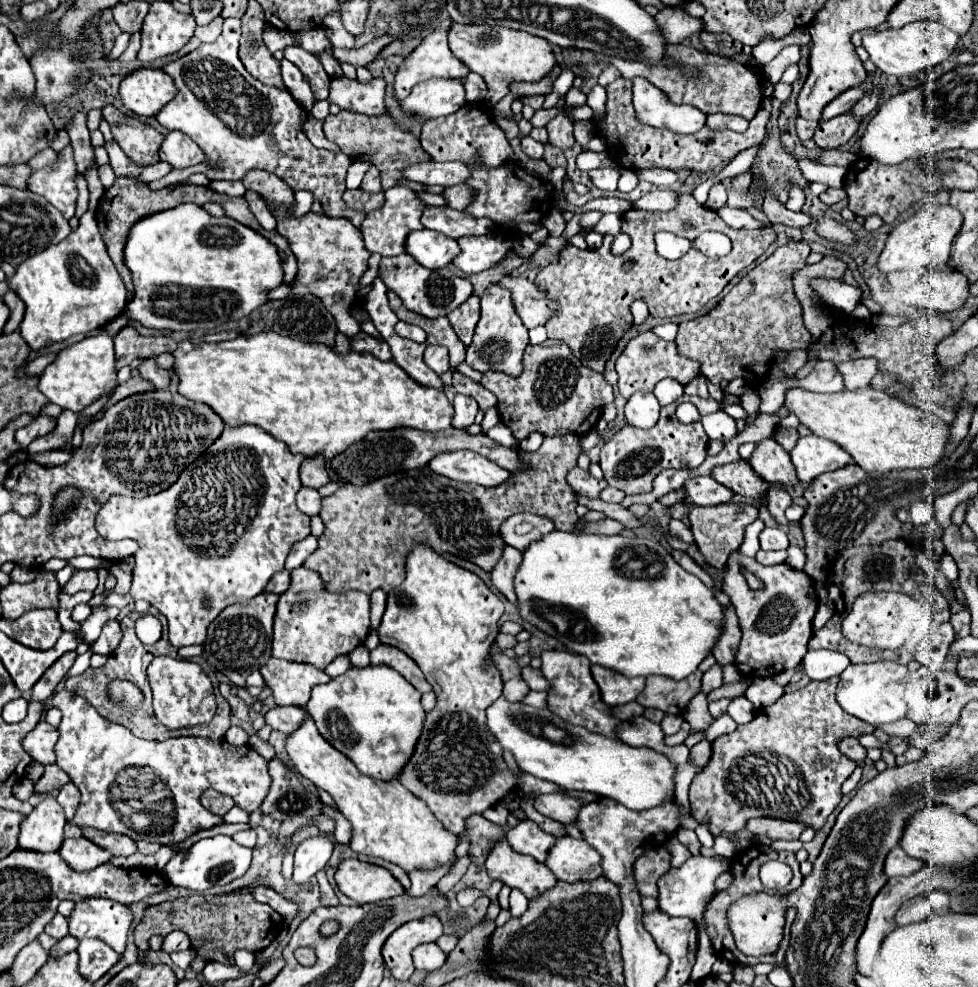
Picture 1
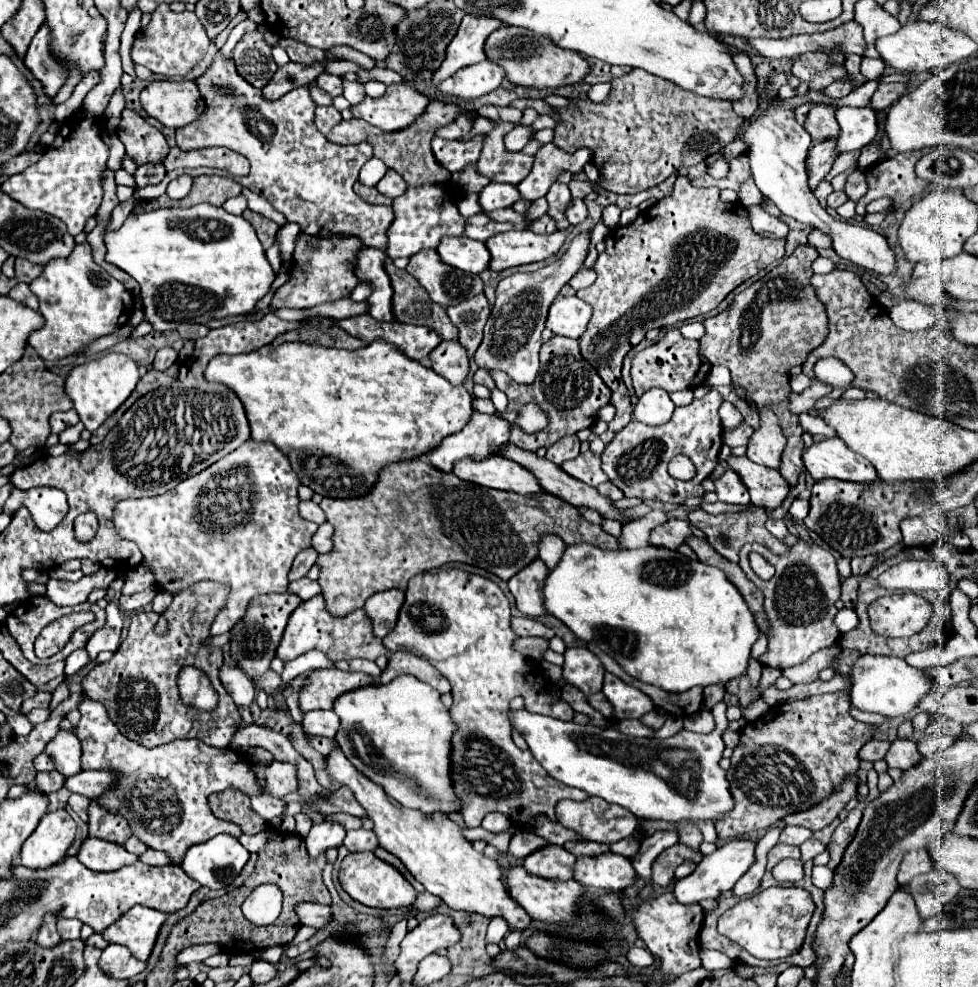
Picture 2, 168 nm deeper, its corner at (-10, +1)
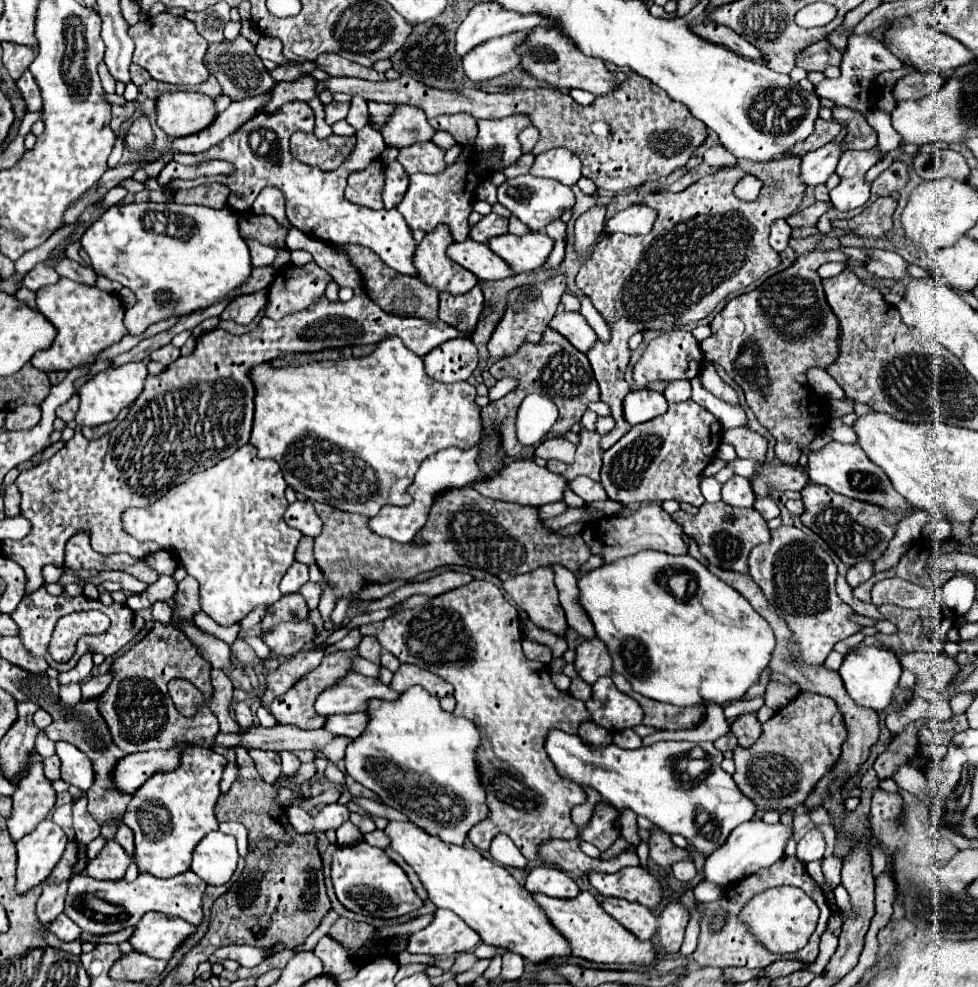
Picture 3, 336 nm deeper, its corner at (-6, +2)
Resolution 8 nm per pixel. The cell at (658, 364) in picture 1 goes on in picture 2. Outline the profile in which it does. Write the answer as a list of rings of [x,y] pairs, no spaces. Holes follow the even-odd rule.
[[[672,329],[660,339],[658,343],[642,349],[636,353],[632,361],[632,381],[634,381],[634,391],[636,395],[644,395],[652,387],[666,389],[668,393],[680,391],[680,389],[692,389],[698,385],[698,373],[702,369],[702,359],[700,359],[700,343],[694,339],[682,337],[678,329]]]

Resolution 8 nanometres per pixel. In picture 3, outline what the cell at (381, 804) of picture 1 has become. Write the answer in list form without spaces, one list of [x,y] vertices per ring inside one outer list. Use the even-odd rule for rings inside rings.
[[[390,820],[384,834],[390,838],[390,848],[414,868],[428,892],[428,898],[438,908],[456,912],[480,934],[482,942],[490,946],[504,946],[532,962],[570,956],[570,944],[548,924],[546,914],[542,914],[542,908],[532,900],[530,892],[522,888],[504,866],[486,858],[480,850],[446,844],[438,836],[426,834],[426,830],[414,826],[412,822]]]

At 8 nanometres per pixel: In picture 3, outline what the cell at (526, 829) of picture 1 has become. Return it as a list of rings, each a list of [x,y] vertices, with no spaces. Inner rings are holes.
[[[534,866],[528,870],[524,888],[528,892],[540,892],[554,898],[574,898],[574,894],[580,892],[576,880],[570,878],[564,870],[542,866]]]

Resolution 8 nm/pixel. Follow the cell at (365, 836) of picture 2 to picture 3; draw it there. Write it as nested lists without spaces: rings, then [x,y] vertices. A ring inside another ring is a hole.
[[[348,820],[348,822],[344,822],[338,830],[336,830],[336,844],[338,846],[354,846],[354,844],[358,844],[358,842],[362,842],[362,834],[360,834],[360,830]]]

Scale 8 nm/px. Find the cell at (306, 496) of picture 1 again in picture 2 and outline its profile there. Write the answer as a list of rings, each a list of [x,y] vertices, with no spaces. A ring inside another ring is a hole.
[[[302,501],[302,503],[300,503],[300,515],[302,515],[302,519],[312,521],[312,523],[316,523],[316,525],[322,525],[322,523],[326,521],[326,515],[324,515],[324,511],[320,509],[320,505],[316,505],[316,503],[312,503],[312,501]]]

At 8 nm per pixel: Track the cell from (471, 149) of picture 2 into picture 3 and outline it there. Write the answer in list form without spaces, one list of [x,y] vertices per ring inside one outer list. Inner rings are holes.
[[[418,142],[402,148],[396,160],[404,166],[408,174],[414,174],[414,172],[438,174],[448,168],[448,164],[444,162],[444,154],[446,150],[436,146],[434,142]]]

